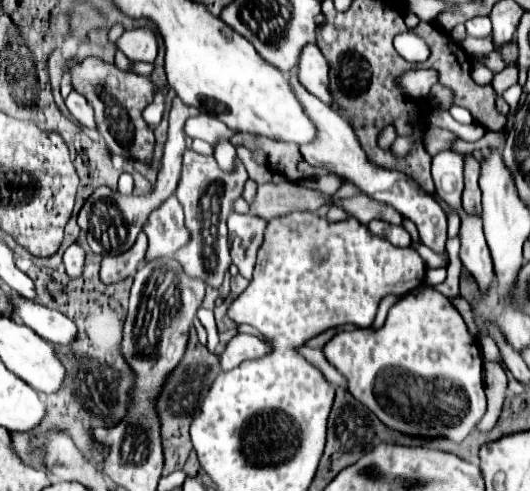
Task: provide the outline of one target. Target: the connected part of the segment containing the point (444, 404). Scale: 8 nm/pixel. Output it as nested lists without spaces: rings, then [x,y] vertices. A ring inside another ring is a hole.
[[[425,285],[421,291],[409,293],[391,305],[387,321],[379,331],[355,329],[337,333],[323,347],[323,353],[349,381],[349,393],[357,401],[363,401],[363,405],[367,405],[367,409],[371,409],[371,413],[383,421],[383,425],[407,437],[447,437],[455,443],[461,443],[487,411],[481,349],[475,337],[467,331],[461,313],[431,285]]]

